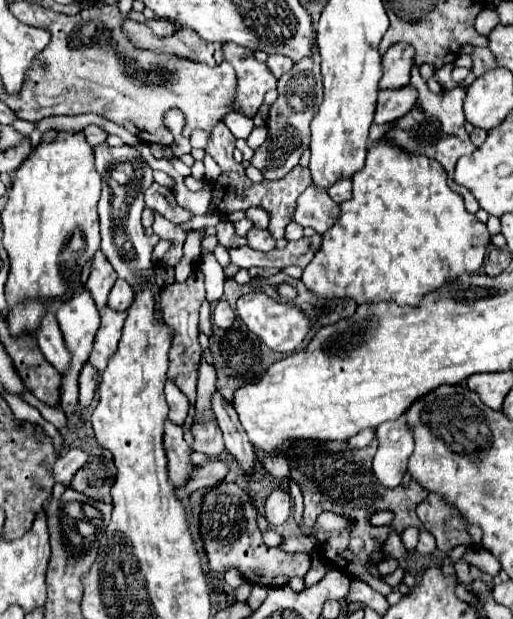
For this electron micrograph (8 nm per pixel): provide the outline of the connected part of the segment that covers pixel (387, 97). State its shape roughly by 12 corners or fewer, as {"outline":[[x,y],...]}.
{"outline":[[409,85],[379,91],[373,123],[391,123],[409,113],[417,91]]}

